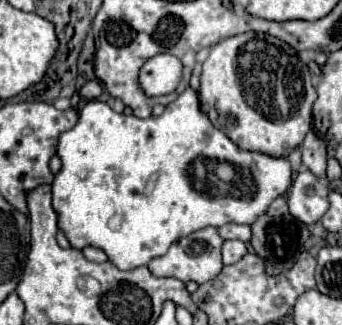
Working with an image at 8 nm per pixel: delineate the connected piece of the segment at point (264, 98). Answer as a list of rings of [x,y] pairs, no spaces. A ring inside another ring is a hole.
[[[250,30],[214,44],[202,64],[198,94],[206,114],[216,112],[216,120],[212,120],[214,126],[242,150],[288,156],[292,148],[302,144],[306,132],[312,128],[316,90],[310,82],[308,66],[290,44],[264,32]]]

